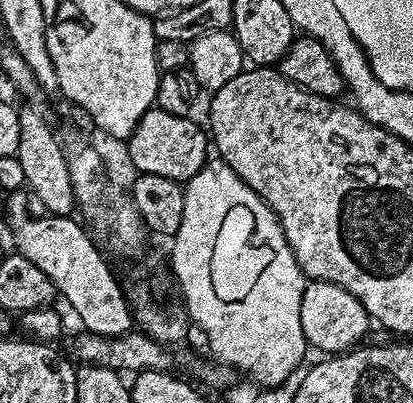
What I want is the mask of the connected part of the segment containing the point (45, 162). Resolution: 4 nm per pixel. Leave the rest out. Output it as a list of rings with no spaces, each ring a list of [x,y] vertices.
[[[33,106],[22,107],[19,111],[19,150],[17,151],[17,159],[19,166],[23,166],[23,174],[28,191],[42,204],[44,211],[50,216],[73,216],[77,199],[73,193],[73,183],[71,182],[71,174],[69,173],[69,162],[65,159],[65,149],[62,141],[57,141],[57,136],[53,133],[51,125],[45,121],[45,116],[41,112],[36,112]]]

